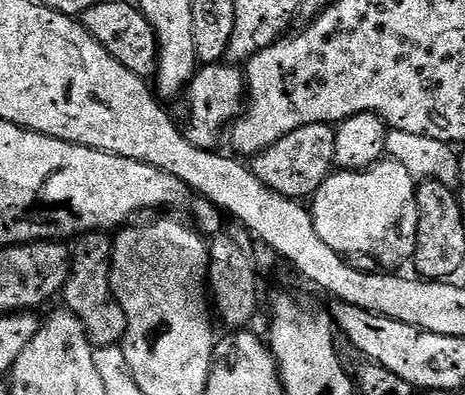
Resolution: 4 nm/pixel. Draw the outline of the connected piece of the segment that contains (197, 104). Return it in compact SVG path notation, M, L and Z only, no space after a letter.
M229 62L208 63L194 72L190 86L186 88L186 139L200 149L218 151L224 136L234 120L244 111L244 96L247 94L244 75L237 66Z

